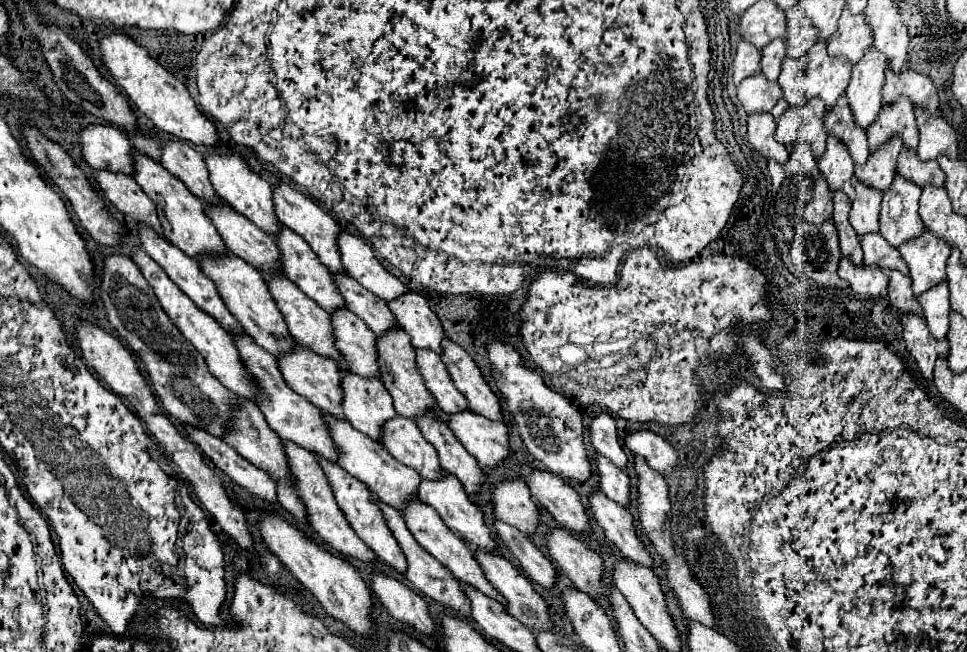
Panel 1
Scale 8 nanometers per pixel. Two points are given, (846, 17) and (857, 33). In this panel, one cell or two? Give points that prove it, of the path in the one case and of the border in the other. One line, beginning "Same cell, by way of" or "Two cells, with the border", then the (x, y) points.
Same cell, by way of (849, 35)

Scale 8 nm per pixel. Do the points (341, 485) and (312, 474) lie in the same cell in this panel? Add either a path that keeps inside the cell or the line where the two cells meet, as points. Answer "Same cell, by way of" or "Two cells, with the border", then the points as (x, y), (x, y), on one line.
Two cells, with the border (314, 454), (317, 462), (319, 462), (319, 466), (324, 470), (339, 508), (343, 511), (349, 526), (359, 537)

